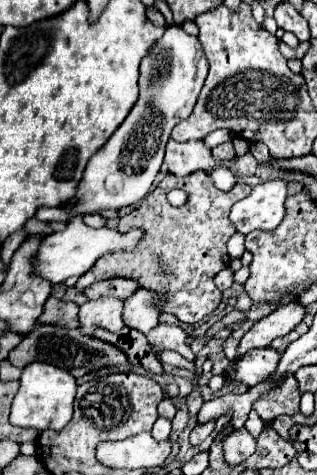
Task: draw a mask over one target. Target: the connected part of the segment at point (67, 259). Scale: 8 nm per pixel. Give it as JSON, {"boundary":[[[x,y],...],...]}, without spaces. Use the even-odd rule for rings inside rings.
{"boundary":[[[74,218],[62,232],[54,232],[42,240],[42,246],[38,250],[38,266],[36,272],[42,278],[48,278],[52,284],[60,284],[70,276],[82,276],[88,272],[98,258],[110,254],[110,252],[130,252],[134,250],[142,240],[142,230],[132,228],[130,232],[118,232],[112,228],[90,228],[82,222],[82,218]]]}

